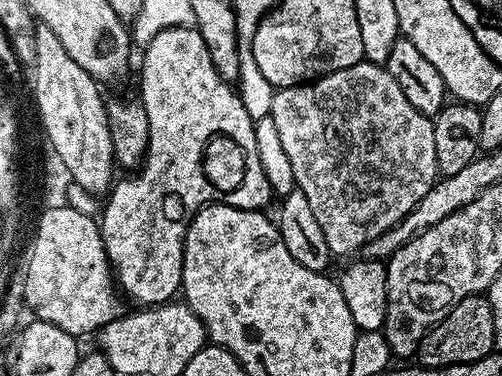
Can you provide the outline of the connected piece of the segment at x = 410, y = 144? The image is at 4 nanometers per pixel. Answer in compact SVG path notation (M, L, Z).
M361 61L350 65L350 69L338 69L334 73L324 75L320 79L314 79L311 83L305 83L299 87L282 87L273 94L270 100L270 117L274 126L278 129L278 138L282 141L282 149L286 151L286 157L290 159L290 166L294 169L294 181L302 193L306 193L306 201L310 201L310 209L314 209L314 217L318 217L318 225L322 225L322 234L326 237L326 245L331 249L333 256L348 255L351 251L359 252L374 237L386 233L394 225L398 225L408 216L430 193L438 178L436 170L436 158L434 157L434 129L429 116L423 115L410 101L406 101L406 93L398 89L398 81L390 77L387 66L379 63Z

